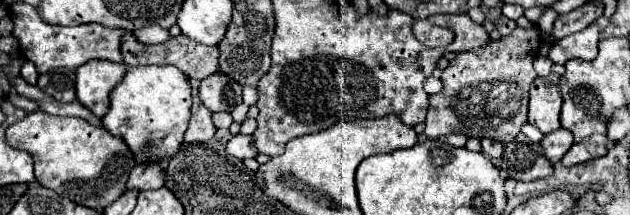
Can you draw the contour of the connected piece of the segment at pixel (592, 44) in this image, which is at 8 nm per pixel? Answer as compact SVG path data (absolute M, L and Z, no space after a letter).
M599 17L593 25L585 27L583 31L563 37L557 45L551 47L549 59L559 65L565 65L565 61L569 61L569 59L585 59L585 61L595 59L599 35L607 27L607 23L609 23L607 17Z

